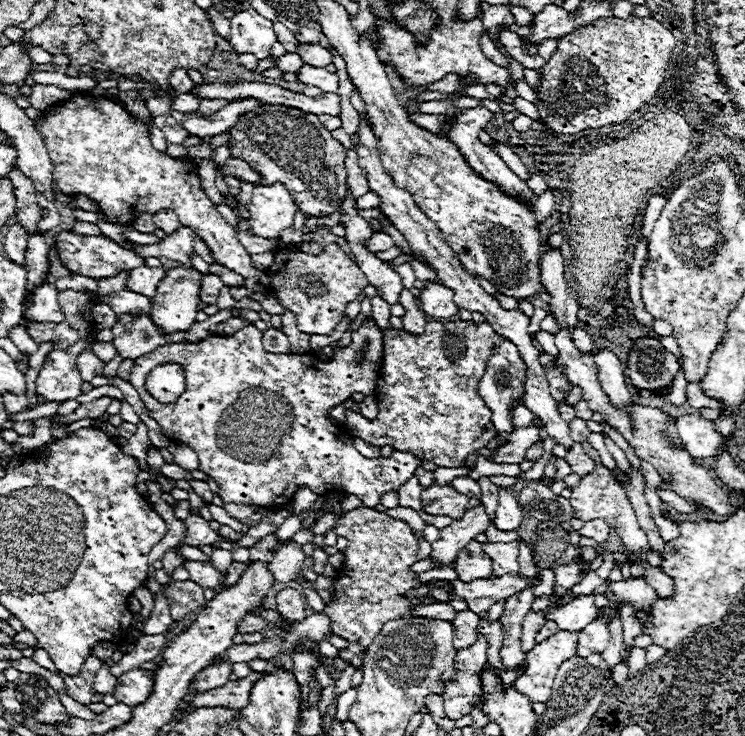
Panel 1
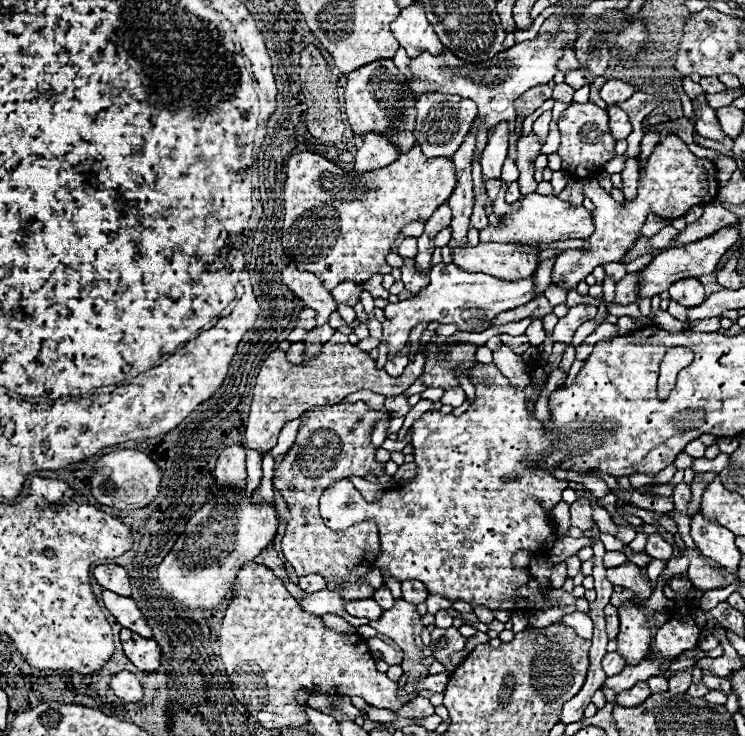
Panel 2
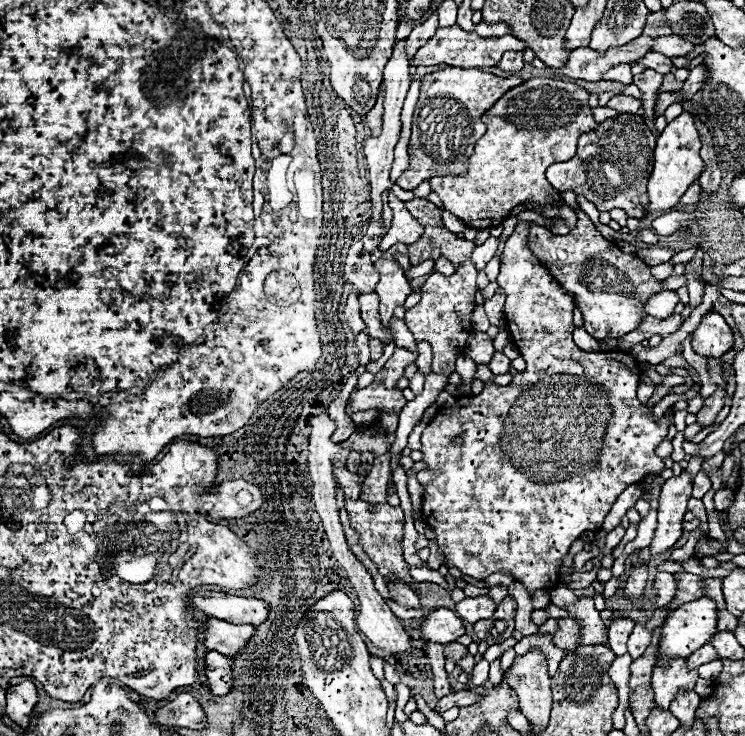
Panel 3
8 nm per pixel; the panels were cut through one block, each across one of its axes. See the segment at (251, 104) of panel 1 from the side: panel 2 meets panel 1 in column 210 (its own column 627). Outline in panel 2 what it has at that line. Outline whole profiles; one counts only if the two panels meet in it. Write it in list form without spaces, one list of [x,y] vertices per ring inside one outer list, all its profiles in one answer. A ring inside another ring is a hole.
[[[608,106],[608,114],[610,114],[610,132],[612,132],[612,136],[616,140],[628,138],[628,134],[632,132],[632,124],[628,120],[628,114],[618,106]]]

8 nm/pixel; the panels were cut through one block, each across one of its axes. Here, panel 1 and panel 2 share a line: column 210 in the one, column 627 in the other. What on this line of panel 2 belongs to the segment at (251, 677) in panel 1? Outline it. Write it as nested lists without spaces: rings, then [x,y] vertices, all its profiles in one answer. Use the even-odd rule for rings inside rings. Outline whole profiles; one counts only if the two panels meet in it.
[[[636,684],[634,688],[630,688],[628,692],[618,692],[616,694],[616,702],[620,706],[636,706],[636,704],[642,704],[648,696],[650,696],[650,688],[648,684]]]

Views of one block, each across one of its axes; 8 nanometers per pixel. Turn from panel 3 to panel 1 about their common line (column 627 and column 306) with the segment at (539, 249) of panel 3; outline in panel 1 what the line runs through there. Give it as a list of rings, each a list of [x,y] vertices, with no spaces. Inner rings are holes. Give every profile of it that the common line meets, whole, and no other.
[[[338,244],[324,246],[322,254],[310,256],[298,248],[284,246],[274,252],[274,262],[268,268],[270,296],[274,296],[286,310],[296,314],[298,330],[306,334],[330,334],[342,320],[344,308],[350,300],[356,300],[368,286],[362,270],[340,250]]]

